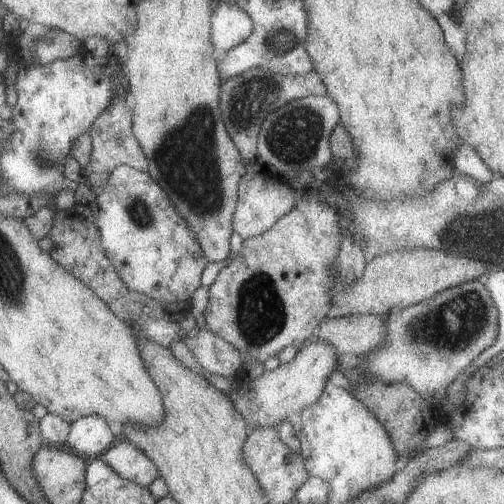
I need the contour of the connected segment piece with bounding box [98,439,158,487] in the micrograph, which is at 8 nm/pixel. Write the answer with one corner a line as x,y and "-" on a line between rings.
125,439
121,442
115,441
98,457
117,476
142,487
148,487
158,475
155,464
145,456
145,453

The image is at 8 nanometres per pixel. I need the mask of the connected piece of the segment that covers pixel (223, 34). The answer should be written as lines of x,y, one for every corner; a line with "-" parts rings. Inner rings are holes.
217,3
210,19
210,43
214,50
225,52
247,40
253,32
253,22
237,4

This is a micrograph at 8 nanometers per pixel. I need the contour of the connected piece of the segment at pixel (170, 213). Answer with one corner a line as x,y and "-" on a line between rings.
119,165
117,168
113,169
113,172
109,174
109,178
105,183
105,186
102,186
98,191
96,191
97,195
93,202
93,208
96,214
95,217
95,226
99,232
99,240
101,240
101,248
103,248
103,252
105,252
105,256
109,258
109,262
111,262
111,266
115,268
115,272
119,274
119,278
121,278
121,282
129,288
129,290
133,290
140,295
145,295
149,298
153,298
156,303
163,302
165,304
173,304
173,302
183,302
183,300
187,300
197,290
197,287
200,286
200,276
203,272
203,269
208,264
208,260
203,256
203,251
197,242
195,242
195,236
193,236
193,232
187,228
187,222
175,212
175,208
173,208
173,204
169,202
169,198
167,198
167,194
157,186
156,182
153,182
151,176
147,171
138,171
134,168
131,168
127,165

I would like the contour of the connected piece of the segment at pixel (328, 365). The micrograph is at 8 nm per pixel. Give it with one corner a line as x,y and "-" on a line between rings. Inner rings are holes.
313,338
298,349
291,362
280,363
272,371
264,370
252,382
234,379
231,382
234,391
225,394
247,425
250,424
255,429
277,428
280,422
288,421
291,415
300,413
305,406
311,406
321,396
325,382
337,368
337,356
338,352
331,344

